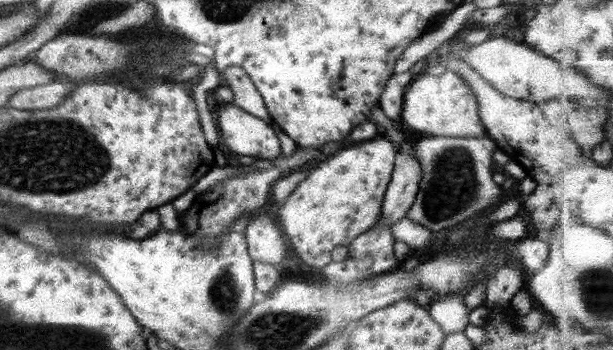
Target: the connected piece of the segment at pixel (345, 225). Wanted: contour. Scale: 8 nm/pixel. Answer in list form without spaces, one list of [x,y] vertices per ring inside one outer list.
[[[387,137],[353,144],[333,157],[327,156],[329,161],[327,157],[320,158],[319,167],[315,167],[289,194],[277,211],[277,217],[289,246],[303,263],[311,267],[331,263],[333,249],[348,246],[360,233],[377,225],[384,195],[391,182],[396,150],[396,144]]]

